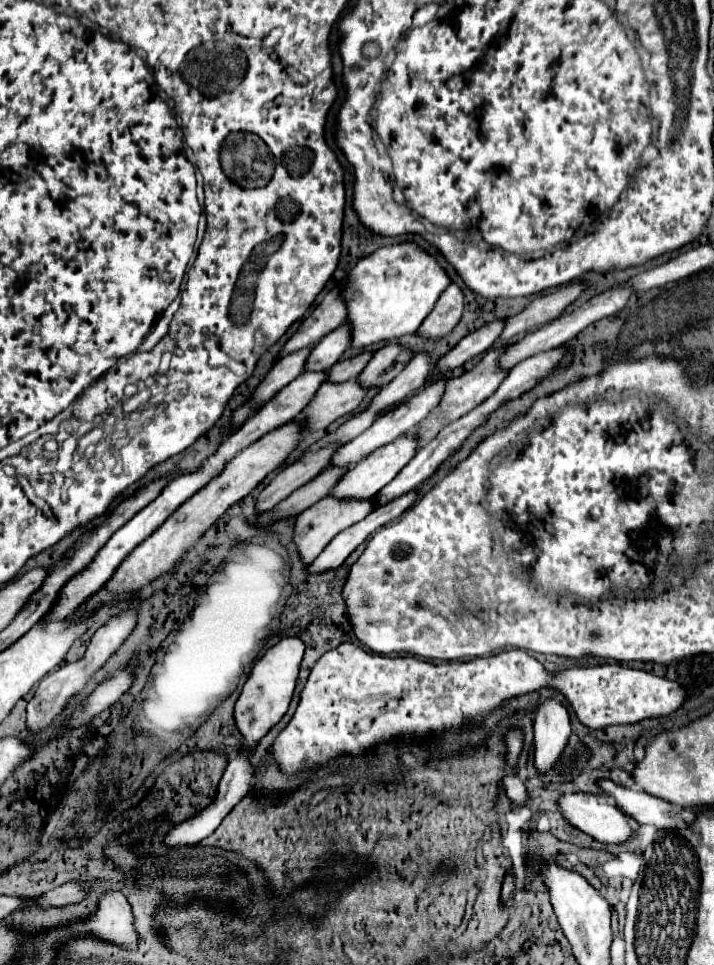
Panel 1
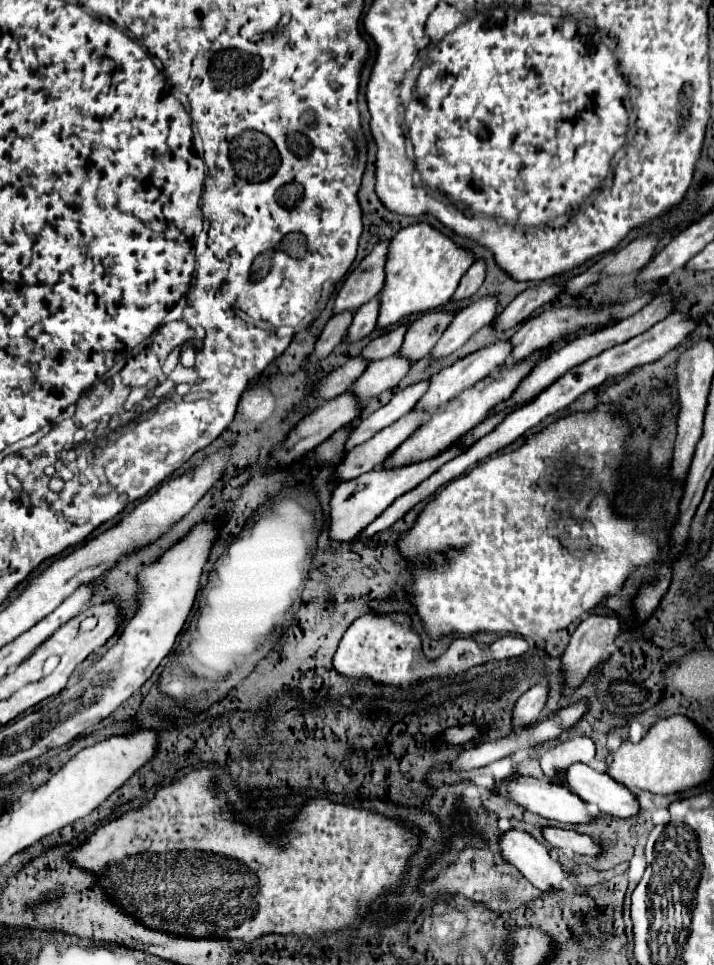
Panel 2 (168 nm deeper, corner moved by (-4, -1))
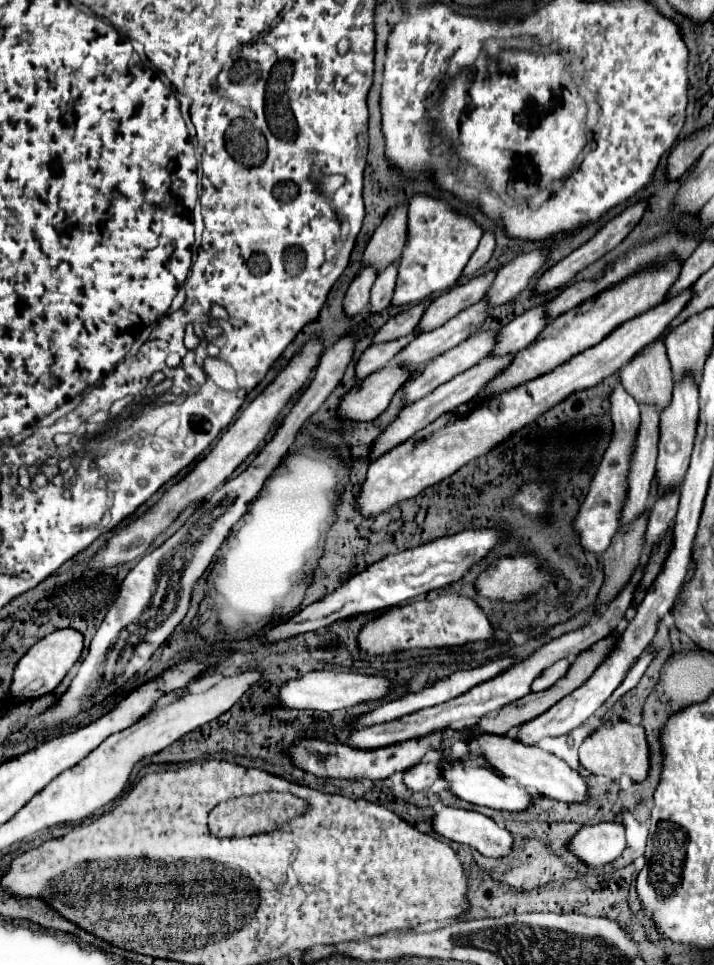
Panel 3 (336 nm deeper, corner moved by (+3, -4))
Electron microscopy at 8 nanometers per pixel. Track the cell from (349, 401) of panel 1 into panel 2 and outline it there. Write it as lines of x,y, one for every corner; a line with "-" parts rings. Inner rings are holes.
394,353
388,359
372,361
364,375
352,385
352,391
356,391
356,395
366,403
368,399
380,395
382,391
394,389
398,381
410,371
410,367
412,361
402,353

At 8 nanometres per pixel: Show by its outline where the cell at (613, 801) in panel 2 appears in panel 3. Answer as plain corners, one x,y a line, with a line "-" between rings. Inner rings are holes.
481,734
477,736
479,752
487,758
487,762
499,770
503,776
513,778
517,784
527,788
529,792
539,792
547,798
567,802
567,804
585,804
589,800
589,786
585,784
583,776
571,768
565,760
557,758
555,754
549,754
541,750
539,746
525,746
509,736
493,736
493,734

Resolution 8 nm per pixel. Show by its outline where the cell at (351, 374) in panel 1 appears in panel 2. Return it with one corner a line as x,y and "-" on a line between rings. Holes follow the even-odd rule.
400,325
392,331
386,331
382,335
378,335
376,339
372,339
364,351
362,351
362,357
370,359
370,361
378,361
378,359
386,359
390,357
392,353
396,353
396,349
400,349
402,341
404,341
404,333
406,333
408,325

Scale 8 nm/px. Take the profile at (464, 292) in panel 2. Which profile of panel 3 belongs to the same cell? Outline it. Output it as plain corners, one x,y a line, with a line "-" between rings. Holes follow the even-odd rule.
485,232
483,238
481,238
481,242
479,242
479,246
477,246
477,250
469,258
469,262
467,262
467,266
465,266
465,270
463,270
461,276
463,278
473,278
477,274
477,270
481,270
489,262
493,250
495,250
495,236
489,234
489,232

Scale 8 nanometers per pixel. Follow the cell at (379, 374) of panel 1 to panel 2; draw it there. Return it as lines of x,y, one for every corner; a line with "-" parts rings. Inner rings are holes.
454,311
424,313
420,319
416,319
410,325
400,353
412,361
422,359
434,349
436,341
442,337
442,333
446,331
446,327
452,323
454,317
456,317

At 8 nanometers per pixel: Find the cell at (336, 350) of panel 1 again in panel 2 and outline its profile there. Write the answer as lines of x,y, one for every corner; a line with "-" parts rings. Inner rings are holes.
374,297
354,313
354,321
348,329
348,341
358,341
374,331
376,319
378,319
378,309
380,309
380,299

